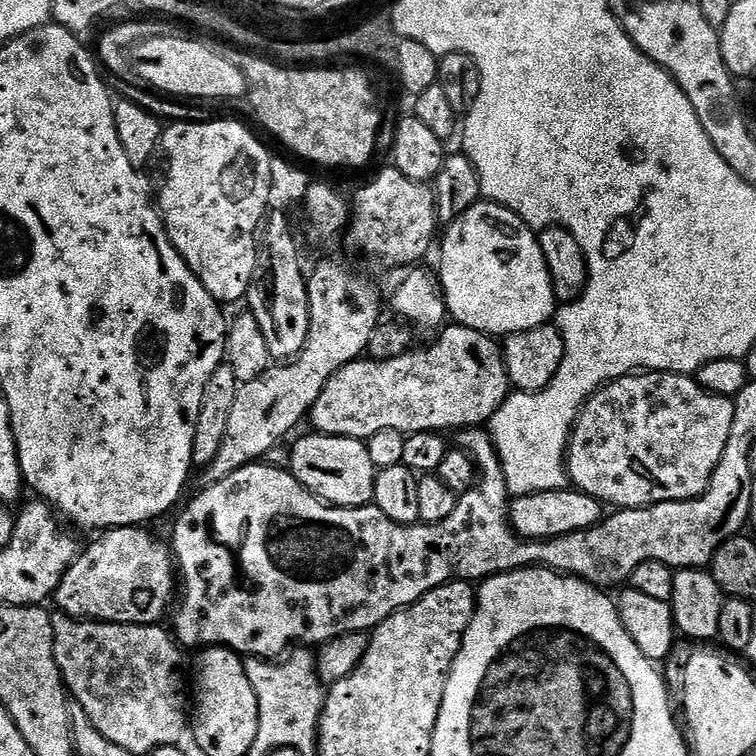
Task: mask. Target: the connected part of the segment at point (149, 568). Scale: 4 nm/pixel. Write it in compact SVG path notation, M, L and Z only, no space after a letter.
M140 526L113 528L105 531L97 544L87 547L56 592L59 611L78 620L103 620L105 624L160 624L178 596L178 569L171 547L144 531L148 530Z

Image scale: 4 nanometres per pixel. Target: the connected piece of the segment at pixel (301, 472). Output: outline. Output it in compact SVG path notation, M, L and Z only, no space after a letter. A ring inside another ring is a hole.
M304 436L292 448L292 477L318 499L336 508L366 508L373 503L378 469L370 462L367 443L345 436Z

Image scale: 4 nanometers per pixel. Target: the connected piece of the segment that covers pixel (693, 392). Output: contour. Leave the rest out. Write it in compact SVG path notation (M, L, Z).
M641 371L639 374L623 376L617 380L611 380L604 387L599 388L594 395L584 401L584 409L576 420L576 426L572 429L572 436L568 440L568 451L566 453L566 476L569 481L573 480L575 487L583 492L585 496L593 496L594 499L605 505L614 505L617 509L645 508L651 504L662 502L674 502L675 500L694 500L708 488L710 478L726 450L726 442L730 438L730 426L734 426L735 399L731 396L715 396L712 392L698 383L695 378L688 374L678 372L650 372Z

